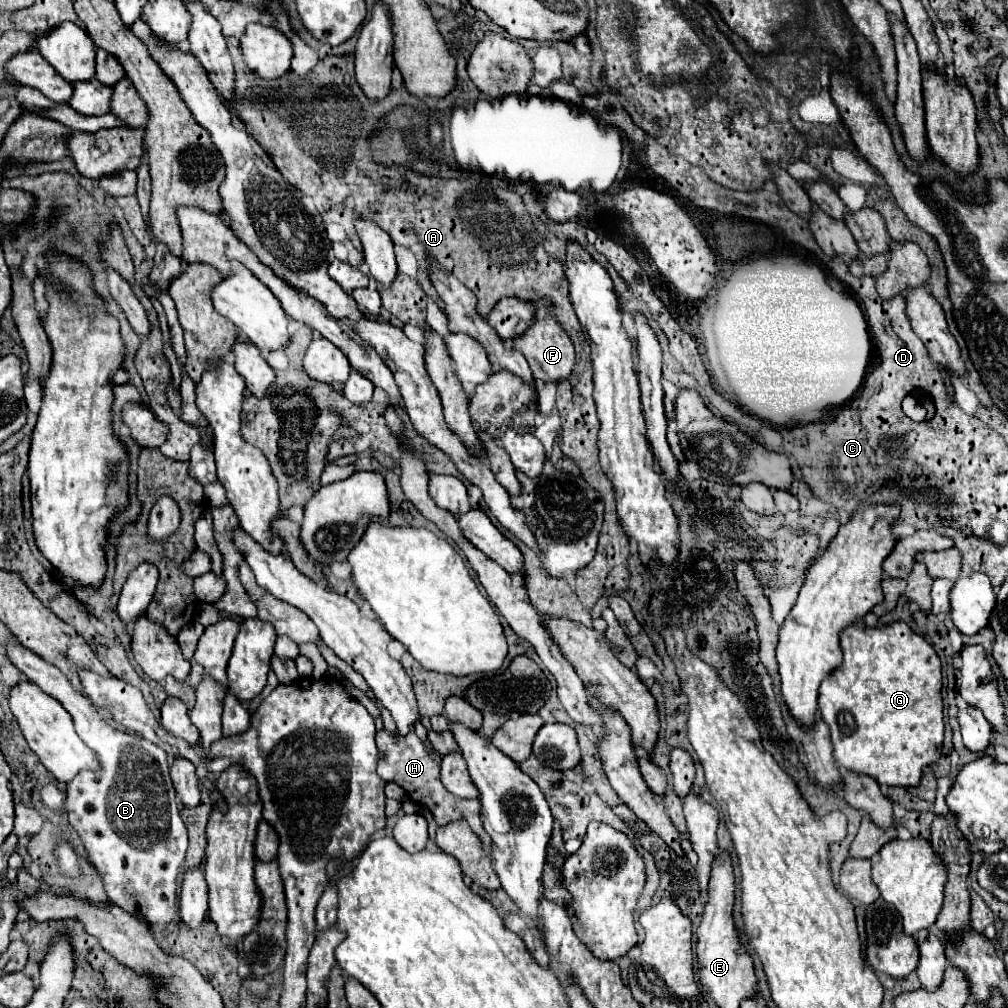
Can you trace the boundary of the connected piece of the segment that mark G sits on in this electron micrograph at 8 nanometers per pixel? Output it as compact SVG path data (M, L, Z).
M895 622L895 624L891 624L891 626L885 626L885 628L865 628L865 630L861 630L861 626L849 626L849 628L845 628L843 632L841 632L841 648L843 648L843 664L837 668L837 672L833 672L831 674L831 678L827 678L823 684L821 684L821 688L819 688L819 716L821 716L821 720L829 726L829 732L831 732L831 742L833 742L833 758L835 758L835 762L837 762L837 766L839 766L839 770L841 772L853 772L853 774L859 774L859 776L871 776L877 784L885 784L885 786L901 786L901 788L911 788L911 786L917 786L919 784L919 780L921 780L921 772L923 772L923 768L925 766L929 766L929 764L933 764L933 762L937 762L939 758L941 758L941 746L943 746L943 698L941 698L941 662L939 662L939 656L935 654L935 650L933 650L933 646L929 644L929 642L925 642L919 634L915 634L905 622Z

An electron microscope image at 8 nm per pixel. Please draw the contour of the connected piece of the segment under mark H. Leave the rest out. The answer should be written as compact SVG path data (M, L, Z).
M379 730L377 736L375 736L375 742L377 742L379 754L383 756L383 758L379 758L379 764L377 764L377 774L383 780L401 786L413 798L415 804L419 804L423 808L429 808L437 826L445 826L445 824L455 822L455 820L467 820L471 830L479 836L485 854L491 852L491 838L485 834L485 830L481 826L481 820L479 820L479 802L477 800L467 800L467 798L457 798L443 786L443 782L439 778L441 754L427 750L423 740L417 738L415 732L409 732L407 736L401 736L399 732L393 734L393 732L387 732L387 730Z

